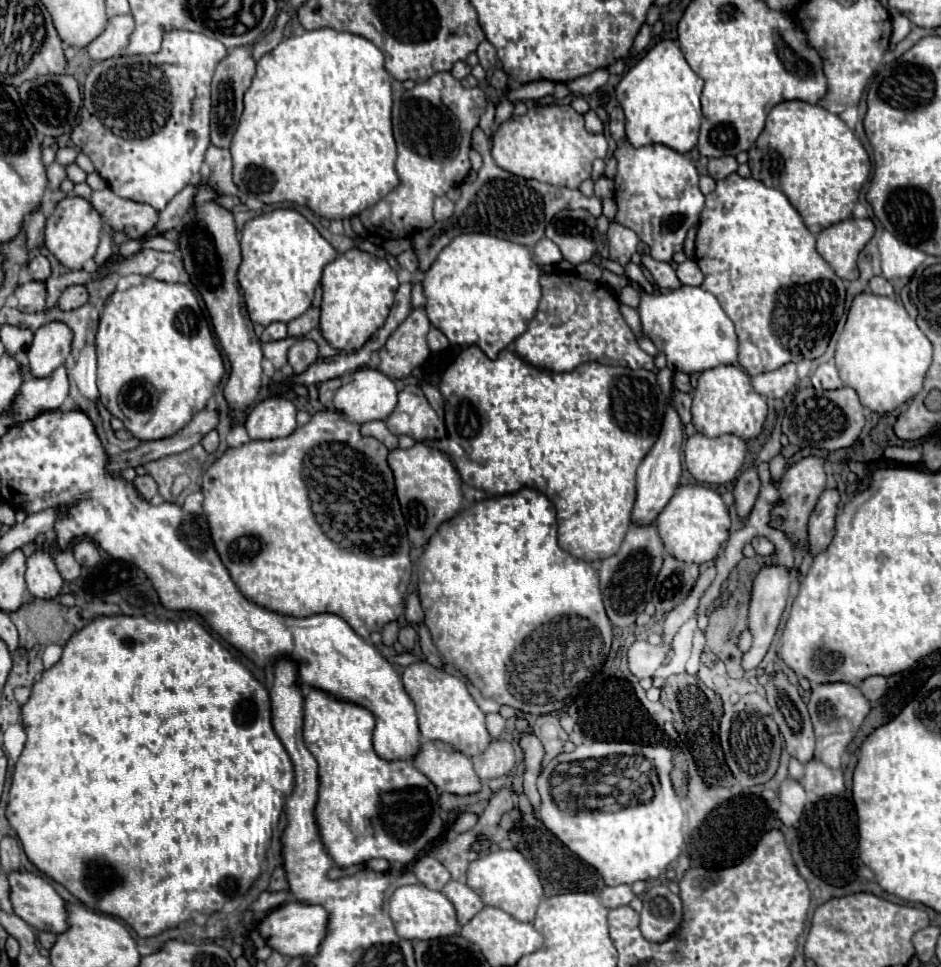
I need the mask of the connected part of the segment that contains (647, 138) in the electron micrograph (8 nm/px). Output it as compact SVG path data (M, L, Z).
M662 40L636 62L616 86L616 98L626 116L626 138L632 146L664 144L680 154L690 152L700 130L700 92L704 80L688 66L680 48L672 40Z

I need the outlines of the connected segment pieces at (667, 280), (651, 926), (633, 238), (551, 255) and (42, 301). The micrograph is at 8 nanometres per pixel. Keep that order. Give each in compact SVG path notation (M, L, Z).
M644 254L642 264L654 276L654 282L660 290L672 290L672 288L680 286L680 280L676 278L676 270L670 262L658 262L658 260L650 258L648 254Z
M656 884L650 890L646 890L642 894L642 902L644 908L640 912L640 932L644 934L644 938L648 938L650 942L662 942L664 938L668 938L674 928L678 928L678 924L682 922L682 902L676 894L672 894L668 890L666 884Z
M610 222L610 230L606 236L608 236L608 248L610 248L608 258L616 260L620 266L626 266L638 246L636 232L632 232L630 228L618 222Z
M542 238L534 248L532 248L532 258L538 266L552 266L552 264L560 264L562 262L562 254L560 254L560 248L548 240L548 238Z
M26 282L14 290L20 312L42 312L46 306L46 294L42 282Z

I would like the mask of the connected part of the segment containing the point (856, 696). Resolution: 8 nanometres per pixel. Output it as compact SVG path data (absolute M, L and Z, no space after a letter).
M844 682L818 684L812 688L808 712L810 712L812 724L814 724L814 734L816 734L814 760L818 760L830 768L840 768L846 746L852 742L860 724L864 722L866 714L870 712L868 700L860 694L860 688L856 688L852 684L844 684Z

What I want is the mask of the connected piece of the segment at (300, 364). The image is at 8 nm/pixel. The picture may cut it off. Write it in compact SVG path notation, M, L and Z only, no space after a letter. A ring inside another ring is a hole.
M298 338L288 352L288 362L296 374L300 374L300 370L306 370L316 358L318 358L318 346L314 340L308 338Z

